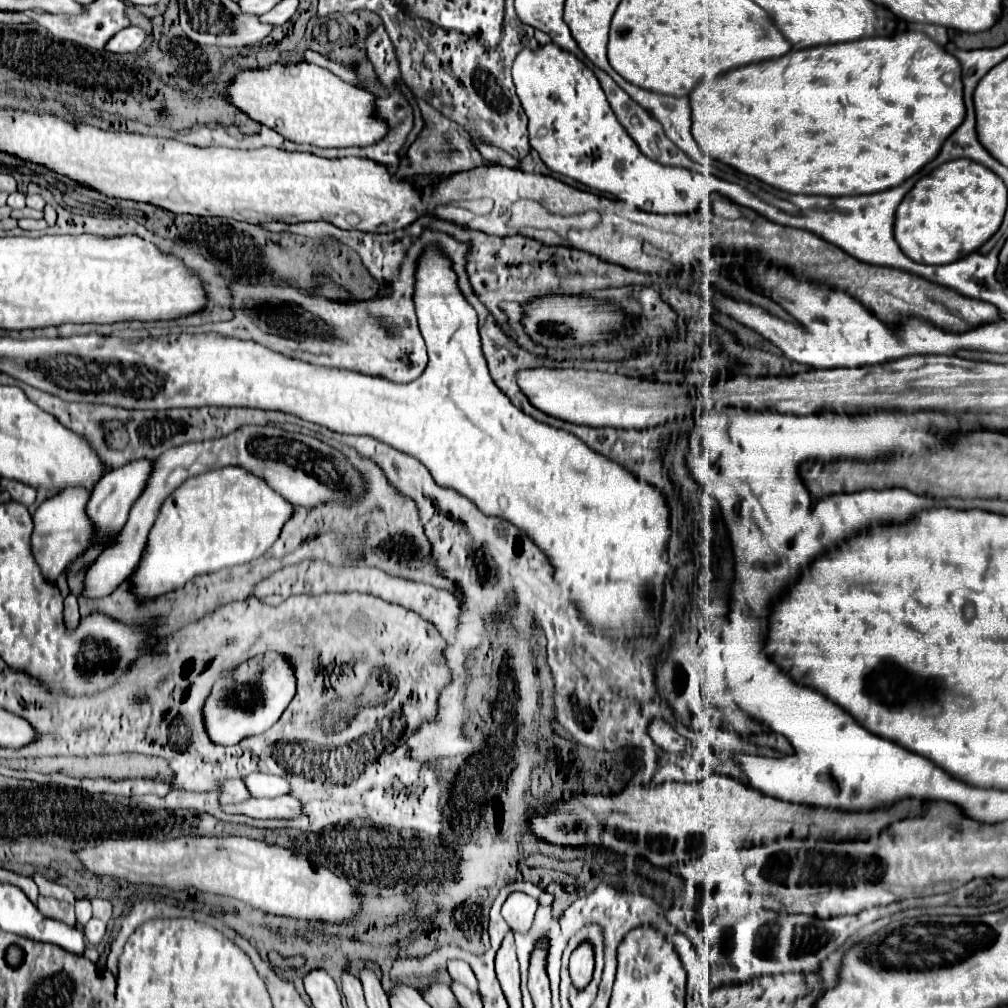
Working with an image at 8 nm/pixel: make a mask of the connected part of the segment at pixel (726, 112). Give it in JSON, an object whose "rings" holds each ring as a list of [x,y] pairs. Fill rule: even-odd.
{"rings":[[[897,32],[891,36],[864,38],[860,42],[844,42],[832,46],[816,46],[788,52],[784,58],[768,60],[752,66],[744,66],[740,70],[732,70],[722,76],[703,76],[700,84],[690,94],[692,108],[692,128],[694,138],[714,160],[720,160],[748,176],[754,176],[778,190],[790,194],[822,195],[822,196],[852,196],[852,194],[872,194],[886,188],[894,188],[920,172],[928,162],[936,158],[946,138],[960,126],[964,120],[963,84],[960,62],[948,54],[942,46],[938,46],[924,32]]]}

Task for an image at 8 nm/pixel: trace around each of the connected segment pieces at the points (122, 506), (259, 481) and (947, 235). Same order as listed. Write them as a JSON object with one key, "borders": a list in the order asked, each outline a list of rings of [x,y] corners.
{"borders":[[[[140,458],[140,460],[132,460],[124,466],[118,466],[100,478],[100,482],[96,484],[92,498],[88,502],[88,516],[92,518],[94,526],[98,528],[98,542],[104,542],[108,536],[114,536],[126,524],[130,506],[140,498],[140,494],[144,492],[144,486],[150,480],[152,466],[154,466],[152,460]]],[[[224,466],[188,478],[170,494],[170,498],[164,500],[150,530],[146,556],[140,562],[140,570],[136,570],[136,594],[154,598],[156,594],[166,594],[168,590],[180,588],[198,574],[232,568],[236,564],[246,564],[260,558],[276,542],[282,526],[288,522],[288,518],[292,518],[292,514],[294,506],[288,500],[272,490],[264,478],[240,466]]],[[[968,158],[950,160],[930,174],[922,176],[916,186],[904,196],[896,210],[896,242],[902,252],[920,264],[950,264],[976,252],[984,242],[988,242],[1000,228],[1006,212],[1006,186],[1000,176],[996,176],[986,166],[972,162]]]]}

